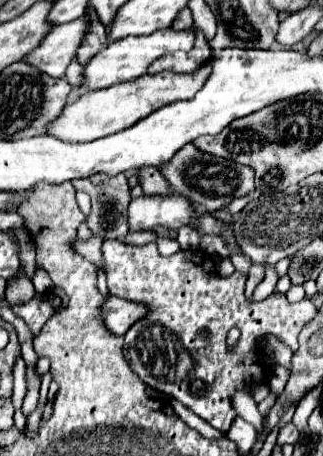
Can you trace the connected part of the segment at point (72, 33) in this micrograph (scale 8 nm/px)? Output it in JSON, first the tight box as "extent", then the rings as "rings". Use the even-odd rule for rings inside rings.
{"extent":[23,16,87,78],"rings":[[[87,16],[71,24],[51,28],[51,32],[41,40],[41,44],[35,50],[31,50],[23,60],[51,78],[63,78],[71,58],[77,54],[85,30],[87,30]]]}

